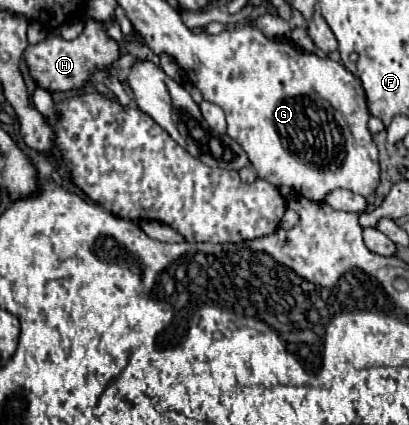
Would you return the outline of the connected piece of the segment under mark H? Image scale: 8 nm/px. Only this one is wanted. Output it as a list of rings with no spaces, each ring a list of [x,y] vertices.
[[[91,18],[85,22],[83,34],[75,40],[47,36],[43,42],[29,46],[25,50],[25,60],[29,64],[33,80],[49,92],[67,92],[73,88],[81,88],[95,70],[105,70],[107,64],[115,62],[117,58],[119,58],[119,44],[105,36],[101,22]]]

